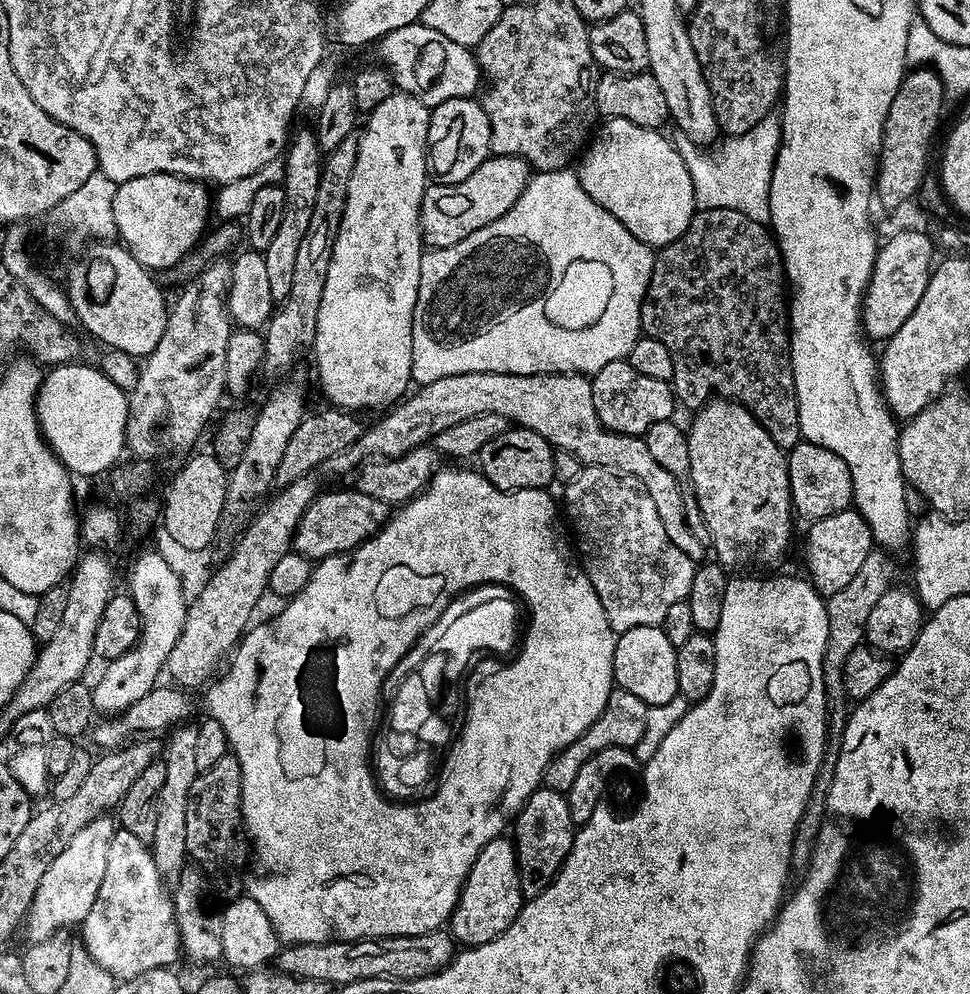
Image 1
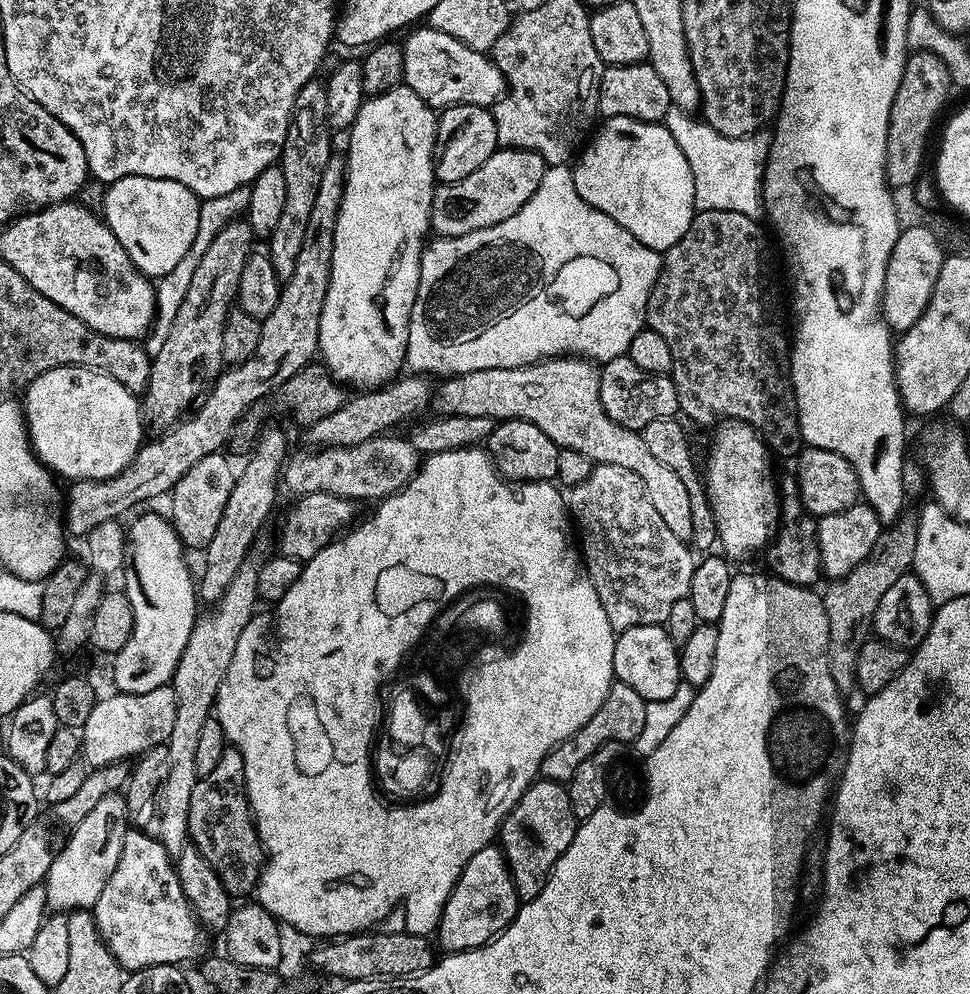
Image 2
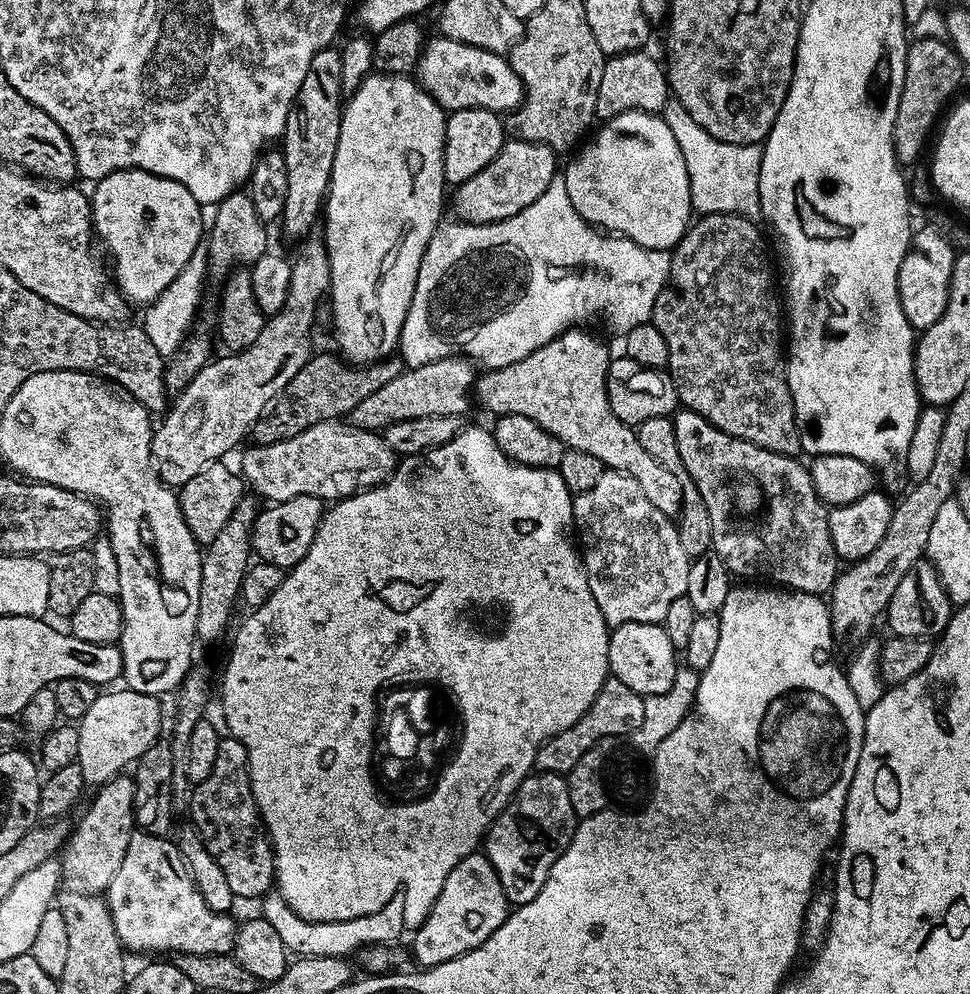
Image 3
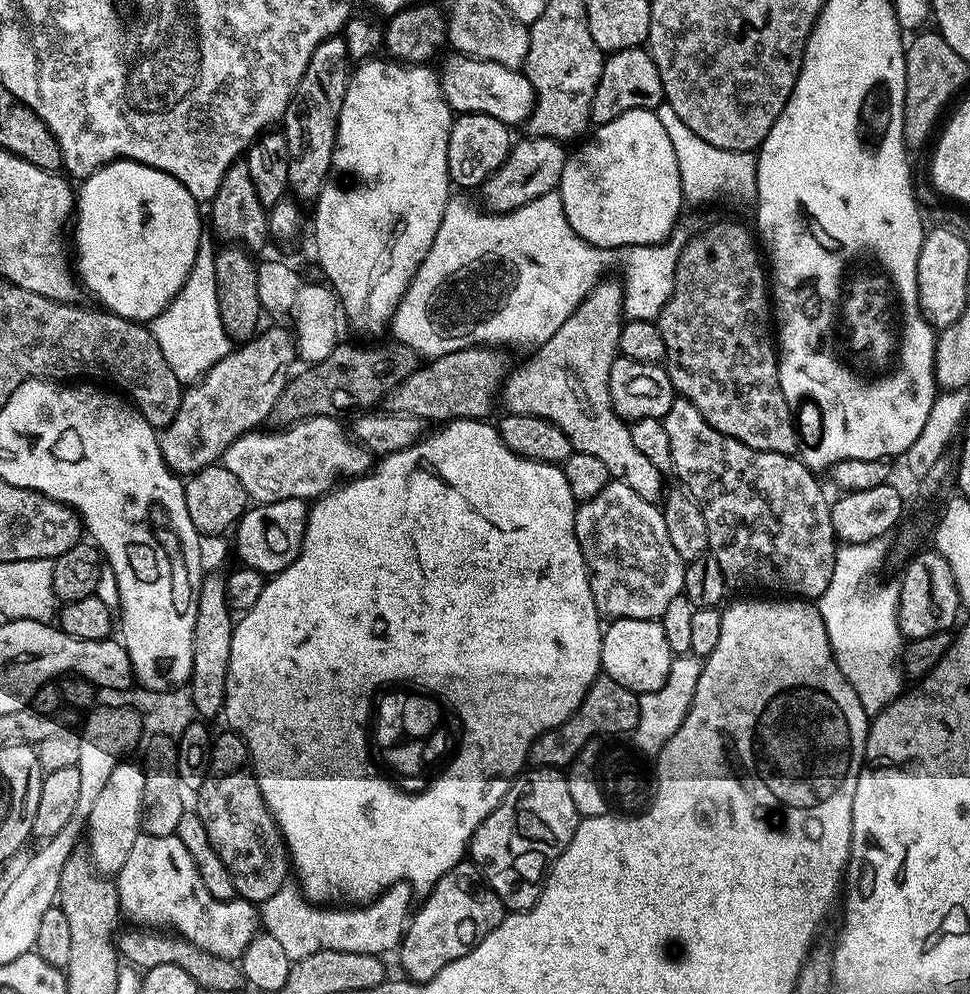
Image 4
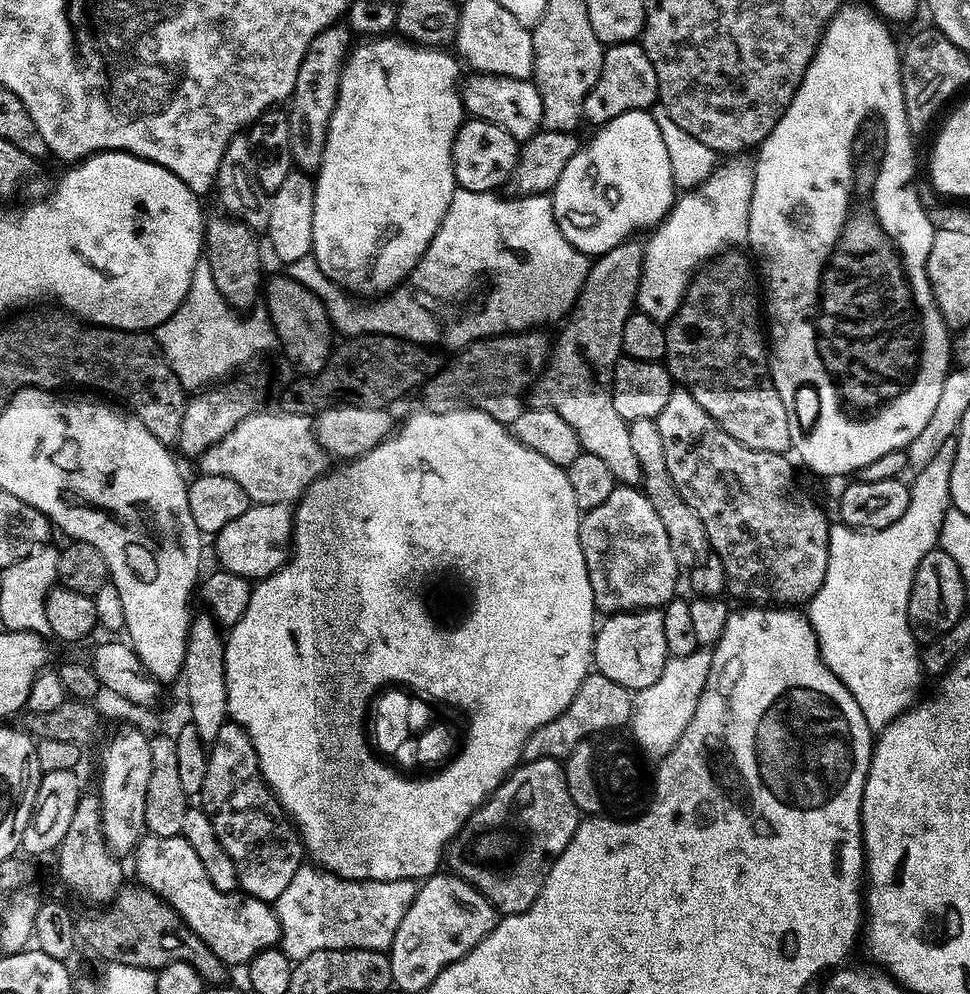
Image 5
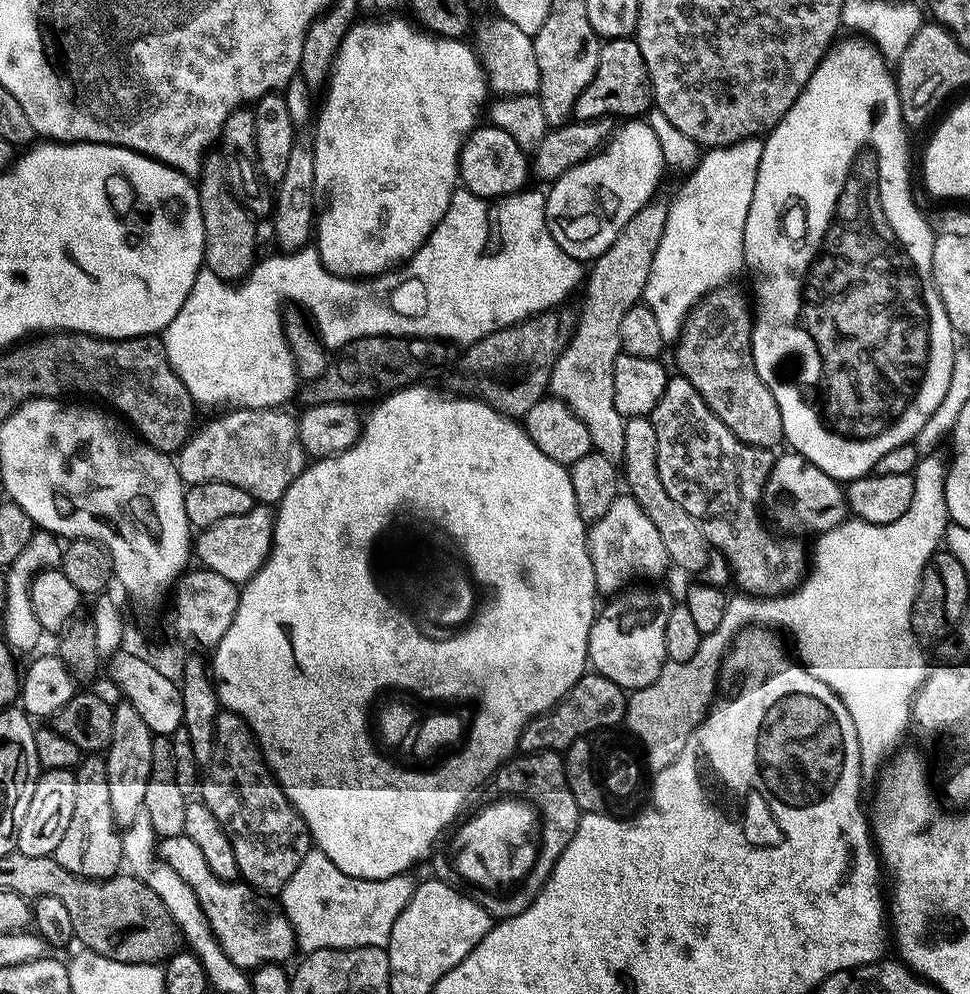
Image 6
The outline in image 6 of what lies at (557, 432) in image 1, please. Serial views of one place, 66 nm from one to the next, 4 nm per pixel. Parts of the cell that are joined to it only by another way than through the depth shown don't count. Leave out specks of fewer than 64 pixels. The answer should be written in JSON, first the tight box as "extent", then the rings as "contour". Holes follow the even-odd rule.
{"extent":[548,198,668,462],"contour":[[[654,198],[642,206],[642,210],[626,222],[626,226],[622,226],[618,238],[614,238],[610,247],[591,261],[592,273],[589,276],[587,273],[582,288],[584,305],[579,305],[576,328],[566,350],[562,350],[558,362],[554,362],[548,383],[548,392],[570,406],[570,410],[586,422],[593,449],[617,462],[623,461],[626,446],[626,417],[618,414],[618,406],[614,406],[614,362],[622,354],[622,317],[630,306],[641,303],[658,242],[662,242],[662,234],[666,230],[667,217],[668,204]]]}

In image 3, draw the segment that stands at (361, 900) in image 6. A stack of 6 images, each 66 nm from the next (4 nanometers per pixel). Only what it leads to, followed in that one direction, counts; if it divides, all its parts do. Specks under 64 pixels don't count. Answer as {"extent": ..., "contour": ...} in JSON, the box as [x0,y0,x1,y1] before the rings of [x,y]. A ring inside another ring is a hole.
{"extent":[261,891,406,957],"contour":[[[403,891],[396,892],[390,902],[373,915],[363,915],[362,918],[347,919],[346,922],[312,923],[302,919],[290,910],[287,902],[278,892],[272,892],[261,901],[261,917],[270,922],[270,926],[281,935],[282,942],[287,946],[289,953],[296,956],[310,957],[349,957],[357,949],[366,945],[395,943],[402,932],[406,930],[405,896]]]}

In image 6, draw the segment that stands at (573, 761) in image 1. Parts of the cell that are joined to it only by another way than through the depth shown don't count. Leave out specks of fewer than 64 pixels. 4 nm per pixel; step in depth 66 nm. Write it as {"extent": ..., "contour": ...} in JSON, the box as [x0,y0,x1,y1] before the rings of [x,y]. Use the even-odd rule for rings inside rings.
{"extent":[519,670,627,754],"contour":[[[594,670],[589,671],[582,678],[578,678],[578,682],[574,682],[572,689],[549,712],[535,716],[524,727],[520,735],[519,751],[524,754],[529,752],[563,753],[575,740],[599,733],[601,730],[615,729],[612,728],[615,724],[623,725],[627,710],[625,689],[610,682],[610,678],[600,676]]]}

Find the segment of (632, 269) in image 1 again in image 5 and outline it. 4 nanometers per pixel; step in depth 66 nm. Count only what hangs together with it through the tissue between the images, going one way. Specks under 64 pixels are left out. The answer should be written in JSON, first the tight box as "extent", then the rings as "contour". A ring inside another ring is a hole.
{"extent":[290,154,754,350],"contour":[[[736,154],[725,162],[717,163],[714,171],[707,176],[697,188],[685,191],[672,205],[672,211],[655,225],[653,234],[644,244],[644,272],[640,275],[640,285],[636,295],[639,311],[650,318],[661,322],[672,319],[672,315],[680,308],[684,301],[684,292],[688,289],[688,282],[694,275],[694,270],[707,265],[713,258],[721,255],[731,244],[743,245],[748,238],[748,207],[752,201],[752,187],[754,186],[754,164],[751,159]],[[457,187],[456,193],[450,198],[450,206],[430,246],[417,262],[416,269],[401,284],[396,285],[391,292],[381,295],[375,302],[361,303],[364,305],[357,316],[357,297],[345,292],[333,280],[328,280],[326,274],[322,274],[315,256],[308,255],[299,263],[291,265],[290,275],[321,300],[333,329],[339,335],[341,332],[344,338],[357,335],[357,320],[360,323],[359,331],[364,334],[398,336],[401,340],[411,340],[413,344],[459,350],[488,336],[502,336],[509,332],[548,326],[544,324],[559,316],[567,317],[571,313],[584,280],[588,277],[590,260],[563,237],[555,222],[551,195],[513,195],[511,199],[503,200],[496,192],[471,192]]]}

